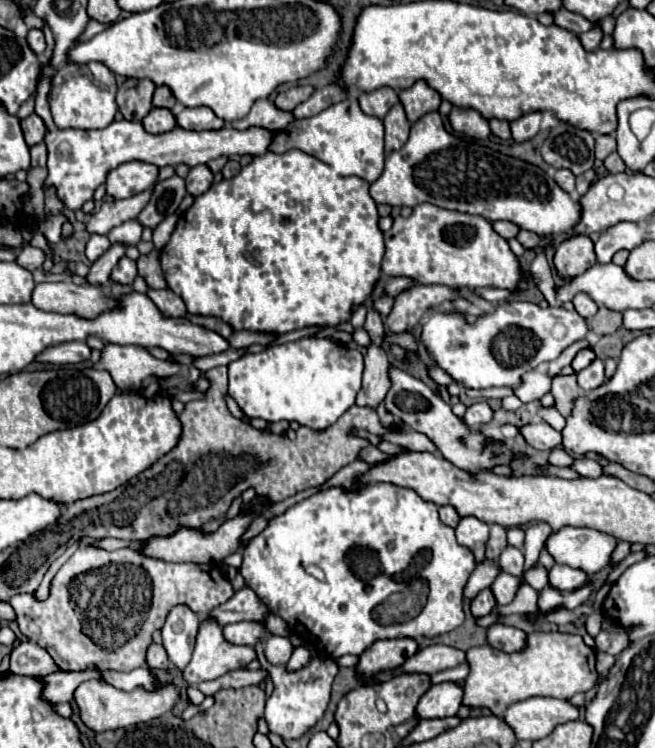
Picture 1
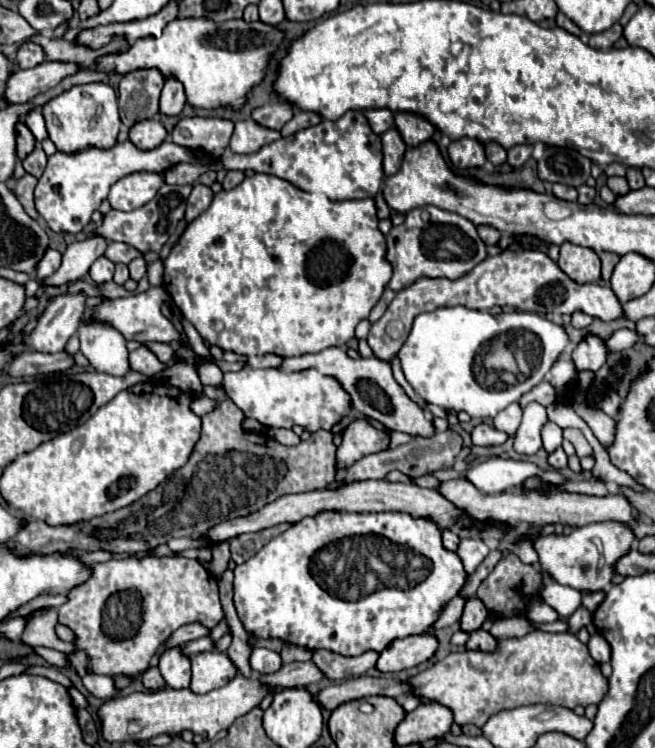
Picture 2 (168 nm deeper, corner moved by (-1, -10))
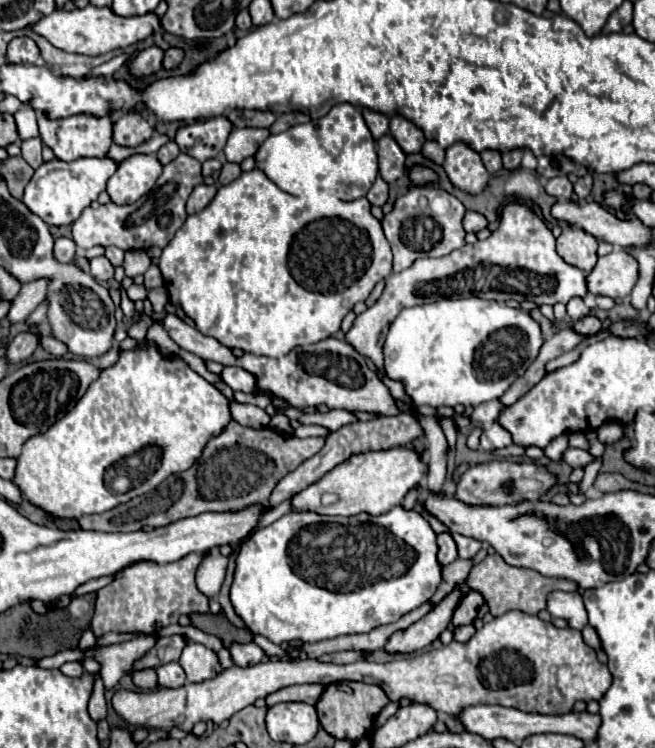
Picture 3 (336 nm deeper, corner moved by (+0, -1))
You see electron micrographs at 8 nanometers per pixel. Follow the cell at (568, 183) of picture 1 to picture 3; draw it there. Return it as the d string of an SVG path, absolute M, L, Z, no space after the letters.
M554 177L546 183L546 191L556 197L556 199L570 199L572 197L572 183L568 181L568 177Z

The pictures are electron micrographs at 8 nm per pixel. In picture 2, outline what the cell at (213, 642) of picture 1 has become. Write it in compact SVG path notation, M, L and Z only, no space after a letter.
M219 652L195 654L195 658L191 658L191 672L191 690L195 694L205 694L215 688L221 688L237 676L235 664L227 658L227 654Z

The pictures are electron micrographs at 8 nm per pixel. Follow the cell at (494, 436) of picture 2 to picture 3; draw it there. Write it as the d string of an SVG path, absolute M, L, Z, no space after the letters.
M492 423L488 429L484 429L482 437L480 437L480 447L484 451L492 451L492 449L500 449L510 445L510 433L506 433L506 429L502 429L502 425Z

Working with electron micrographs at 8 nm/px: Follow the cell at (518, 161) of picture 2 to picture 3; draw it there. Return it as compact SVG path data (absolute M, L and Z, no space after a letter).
M512 149L512 151L506 151L502 153L502 161L504 161L504 167L506 169L518 169L520 167L520 161L522 161L522 149Z

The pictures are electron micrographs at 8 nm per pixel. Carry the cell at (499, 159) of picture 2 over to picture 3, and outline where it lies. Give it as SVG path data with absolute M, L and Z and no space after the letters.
M486 149L486 151L482 151L480 155L482 155L482 161L484 161L484 165L486 165L486 169L488 169L490 173L496 173L496 171L502 169L502 157L500 157L498 151Z

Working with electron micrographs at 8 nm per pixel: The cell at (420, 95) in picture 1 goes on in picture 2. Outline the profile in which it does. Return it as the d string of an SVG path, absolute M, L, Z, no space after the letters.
M407 112L395 114L395 128L399 130L407 148L415 148L415 146L431 140L431 136L435 132L431 122L427 122L425 118L419 118L417 114L407 114Z

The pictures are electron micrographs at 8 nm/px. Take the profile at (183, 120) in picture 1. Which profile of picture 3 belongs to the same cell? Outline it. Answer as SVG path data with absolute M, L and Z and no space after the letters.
M224 115L200 119L200 121L192 121L188 125L182 125L176 131L174 141L178 143L182 153L186 153L202 163L206 159L220 155L232 127L234 125L230 125L228 117L224 117Z

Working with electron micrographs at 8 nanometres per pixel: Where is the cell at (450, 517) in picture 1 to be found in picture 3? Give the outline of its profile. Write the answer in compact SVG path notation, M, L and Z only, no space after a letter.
M438 533L438 547L440 547L440 551L438 551L438 561L440 561L442 565L448 565L448 563L452 563L452 561L458 559L456 543L454 543L454 539L452 539L450 533Z

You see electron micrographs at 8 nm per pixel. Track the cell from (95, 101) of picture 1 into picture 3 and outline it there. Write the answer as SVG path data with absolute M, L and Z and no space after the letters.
M38 113L38 127L42 141L52 147L54 155L62 161L74 161L80 157L104 157L112 145L114 123L110 113L106 117L90 117L80 113L78 117L64 117L62 121L50 121L50 117L42 117L42 113Z

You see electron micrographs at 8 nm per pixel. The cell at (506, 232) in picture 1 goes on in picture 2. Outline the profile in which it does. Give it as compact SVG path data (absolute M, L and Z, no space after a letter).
M477 226L477 232L485 244L497 244L499 236L501 236L499 230L495 230L493 226Z

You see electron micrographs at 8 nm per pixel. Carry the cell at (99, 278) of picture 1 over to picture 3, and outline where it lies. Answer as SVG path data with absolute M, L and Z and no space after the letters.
M34 331L18 333L18 335L12 339L12 343L8 345L8 353L6 353L8 361L10 361L10 363L20 363L20 361L28 359L28 357L36 351L38 343L40 343L40 341L38 341L38 335L36 335Z

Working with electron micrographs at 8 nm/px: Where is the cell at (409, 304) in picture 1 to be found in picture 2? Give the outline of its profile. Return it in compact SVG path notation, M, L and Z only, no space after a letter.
M531 248L503 250L497 256L487 256L471 272L457 280L449 278L419 278L411 286L399 290L389 304L387 312L371 324L367 344L373 350L373 356L389 362L397 356L399 346L403 346L411 322L417 314L435 310L439 306L471 306L473 310L489 310L493 306L513 306L523 312L537 314L573 314L585 312L593 318L615 320L621 318L621 304L611 294L609 286L601 284L577 284L573 282L559 266L549 258L549 254Z

